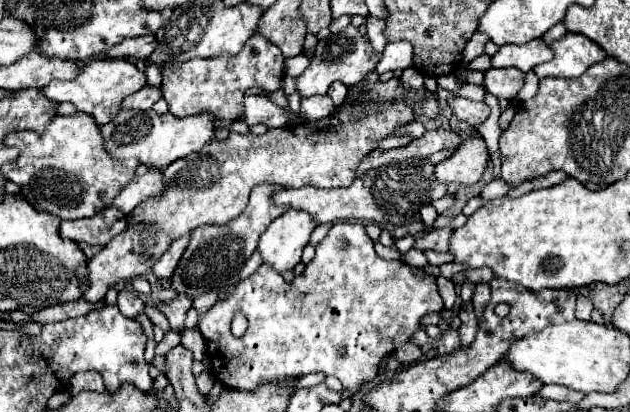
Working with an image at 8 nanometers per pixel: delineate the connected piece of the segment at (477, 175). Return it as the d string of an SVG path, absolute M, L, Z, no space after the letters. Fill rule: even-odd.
M481 135L467 137L465 143L445 161L441 161L435 169L435 177L441 183L459 181L461 185L473 185L481 179L487 163L489 163L489 149Z

